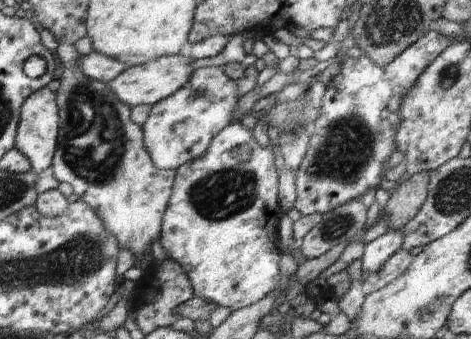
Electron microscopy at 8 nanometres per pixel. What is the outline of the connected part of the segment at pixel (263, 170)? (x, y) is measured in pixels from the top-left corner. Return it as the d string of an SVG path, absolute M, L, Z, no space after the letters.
M240 120L234 121L228 127L225 127L219 135L213 139L208 151L192 163L184 164L183 167L176 170L176 182L174 184L174 193L170 200L168 211L164 214L164 224L162 228L162 236L160 242L167 254L175 259L185 269L193 290L197 297L203 297L210 301L216 302L221 306L228 306L232 311L236 311L262 301L273 290L278 289L282 284L281 275L281 254L278 249L278 222L283 215L280 197L280 174L277 164L275 164L275 156L271 148L263 147L253 136L251 129L245 127Z

